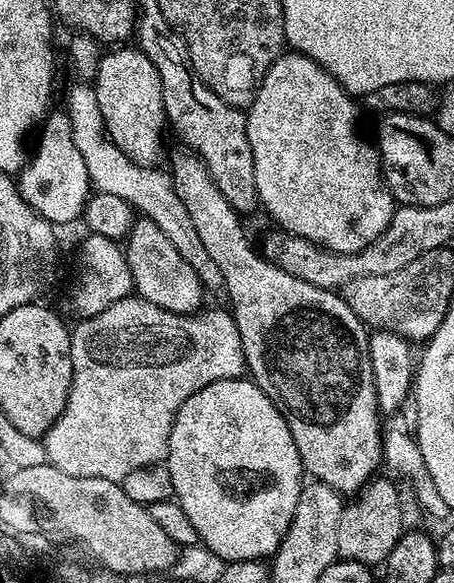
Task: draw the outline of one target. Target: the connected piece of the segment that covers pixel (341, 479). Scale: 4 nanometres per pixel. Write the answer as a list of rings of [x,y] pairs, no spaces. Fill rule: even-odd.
[[[190,149],[182,150],[177,152],[171,159],[171,167],[169,166],[171,181],[175,184],[181,201],[185,201],[185,207],[189,209],[189,217],[193,217],[193,225],[197,228],[197,233],[200,235],[201,242],[205,245],[209,257],[213,257],[214,263],[218,265],[223,274],[221,287],[222,290],[227,290],[227,295],[231,298],[229,310],[232,317],[235,318],[237,329],[241,333],[241,345],[243,346],[245,361],[247,362],[246,370],[249,372],[253,382],[271,398],[273,405],[281,413],[281,417],[285,417],[285,421],[289,425],[289,433],[293,433],[293,445],[297,445],[297,453],[303,462],[304,472],[312,480],[329,485],[334,491],[339,492],[344,497],[354,496],[356,493],[362,491],[372,479],[376,478],[378,471],[375,470],[381,467],[381,464],[384,462],[384,428],[381,426],[381,421],[379,423],[381,412],[379,402],[377,401],[377,393],[375,392],[375,382],[373,381],[373,365],[369,361],[368,328],[353,313],[353,309],[349,309],[349,305],[343,299],[342,294],[326,291],[317,285],[309,285],[309,281],[301,281],[301,277],[293,277],[293,273],[285,273],[285,269],[273,265],[256,248],[254,251],[251,248],[250,241],[247,240],[247,231],[243,228],[242,221],[239,220],[242,219],[240,212],[235,211],[233,205],[225,199],[225,193],[221,193],[221,189],[217,189],[217,185],[209,173],[209,169],[203,164],[202,157]]]

